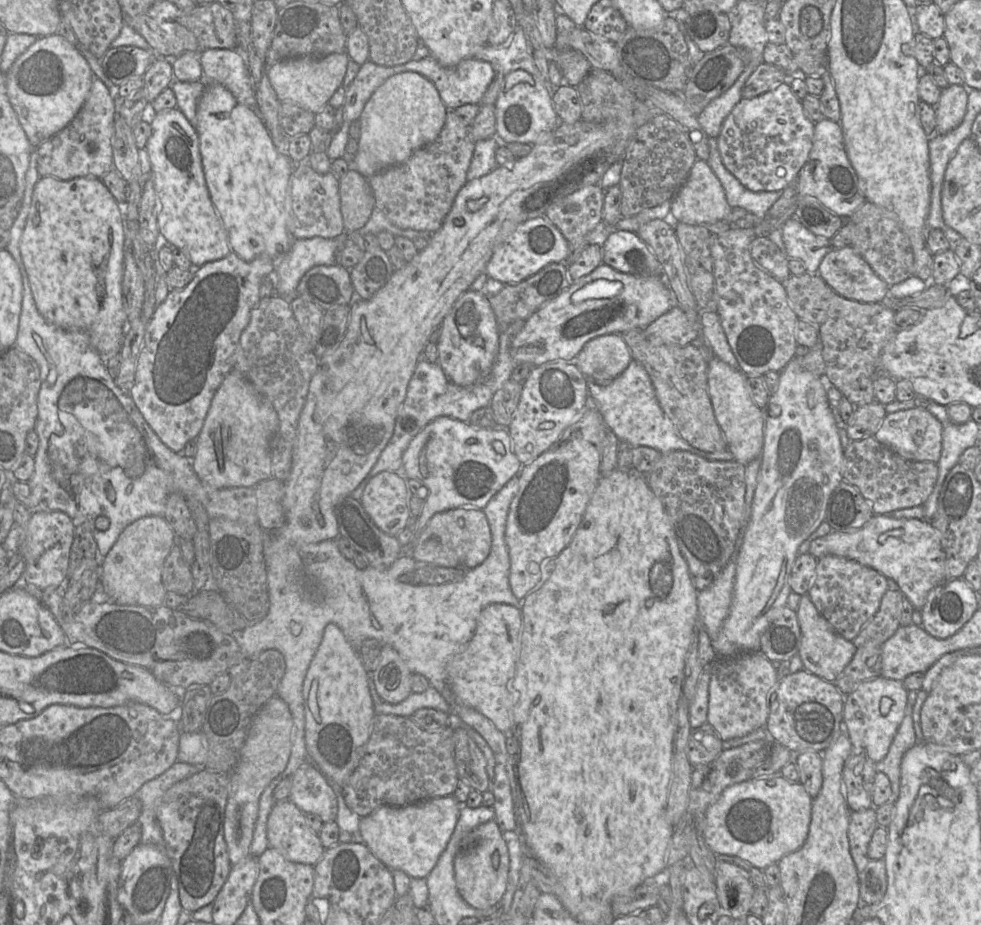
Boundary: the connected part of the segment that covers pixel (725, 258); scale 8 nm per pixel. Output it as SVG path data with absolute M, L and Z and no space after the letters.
M791 183L755 226L742 229L732 227L725 233L715 235L711 245L713 273L718 295L717 313L727 341L738 362L738 369L746 376L763 376L769 371L780 372L797 355L795 327L799 318L791 308L784 284L766 273L753 261L750 255L750 245L755 237L767 235L771 230L781 227L790 216L794 216L798 199L797 187Z

